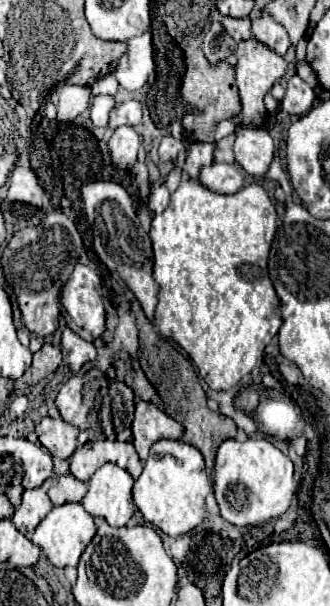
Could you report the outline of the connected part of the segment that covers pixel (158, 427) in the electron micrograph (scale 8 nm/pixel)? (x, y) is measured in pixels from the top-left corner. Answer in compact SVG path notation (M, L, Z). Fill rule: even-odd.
M137 402L131 432L133 432L133 446L139 454L139 458L145 462L153 442L157 442L161 438L171 438L171 440L181 438L183 426L179 422L175 422L173 418L169 418L155 404Z

